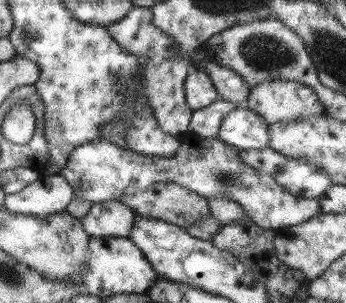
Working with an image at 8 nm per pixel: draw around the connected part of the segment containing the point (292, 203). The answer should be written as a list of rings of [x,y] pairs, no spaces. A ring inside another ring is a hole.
[[[187,130],[179,137],[181,146],[179,150],[168,158],[160,156],[150,156],[136,154],[130,149],[122,149],[109,141],[96,139],[88,143],[83,143],[75,147],[69,154],[63,168],[59,169],[58,175],[61,175],[74,190],[74,196],[85,199],[90,203],[104,203],[106,201],[119,201],[125,195],[131,196],[138,191],[146,191],[157,183],[176,183],[203,198],[213,195],[225,195],[228,199],[237,201],[243,208],[246,216],[254,221],[256,225],[268,230],[278,230],[284,227],[292,227],[306,223],[312,216],[321,214],[319,198],[304,199],[303,197],[292,195],[285,189],[282,189],[276,180],[262,171],[258,171],[249,165],[246,165],[237,153],[218,138],[204,139],[196,133]]]

